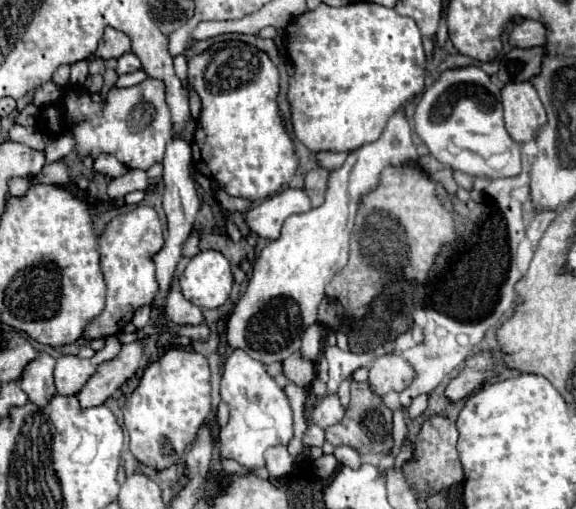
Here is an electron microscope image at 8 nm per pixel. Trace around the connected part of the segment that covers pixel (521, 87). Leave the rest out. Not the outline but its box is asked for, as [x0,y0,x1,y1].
[501,83,547,143]

